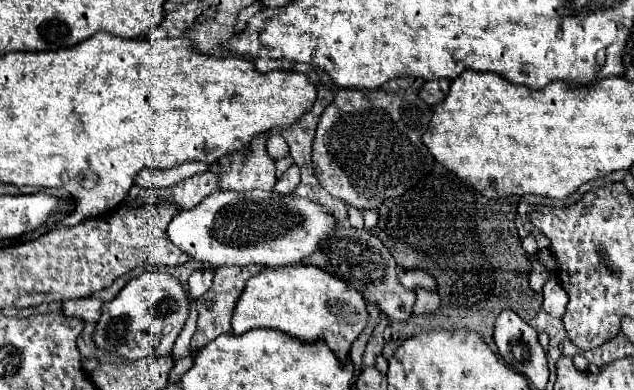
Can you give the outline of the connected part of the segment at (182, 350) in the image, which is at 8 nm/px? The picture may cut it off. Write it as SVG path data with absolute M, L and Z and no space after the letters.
M191 300L191 316L189 316L189 322L183 326L183 330L181 330L181 334L177 336L177 342L175 342L175 346L173 346L173 362L177 362L177 360L181 360L181 358L185 358L187 354L189 354L189 340L191 340L191 336L193 336L193 332L195 332L195 322L197 322L197 310L195 310L195 306L193 306L193 300Z

